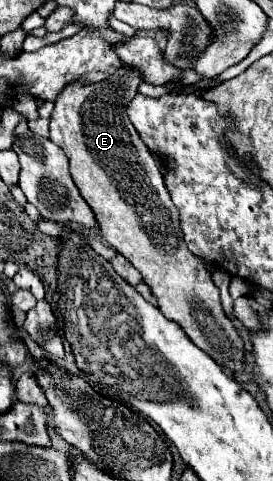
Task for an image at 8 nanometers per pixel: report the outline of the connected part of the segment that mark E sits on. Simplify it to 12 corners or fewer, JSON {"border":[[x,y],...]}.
{"border":[[123,67],[55,101],[49,139],[101,235],[227,373],[243,341],[125,113]]}

